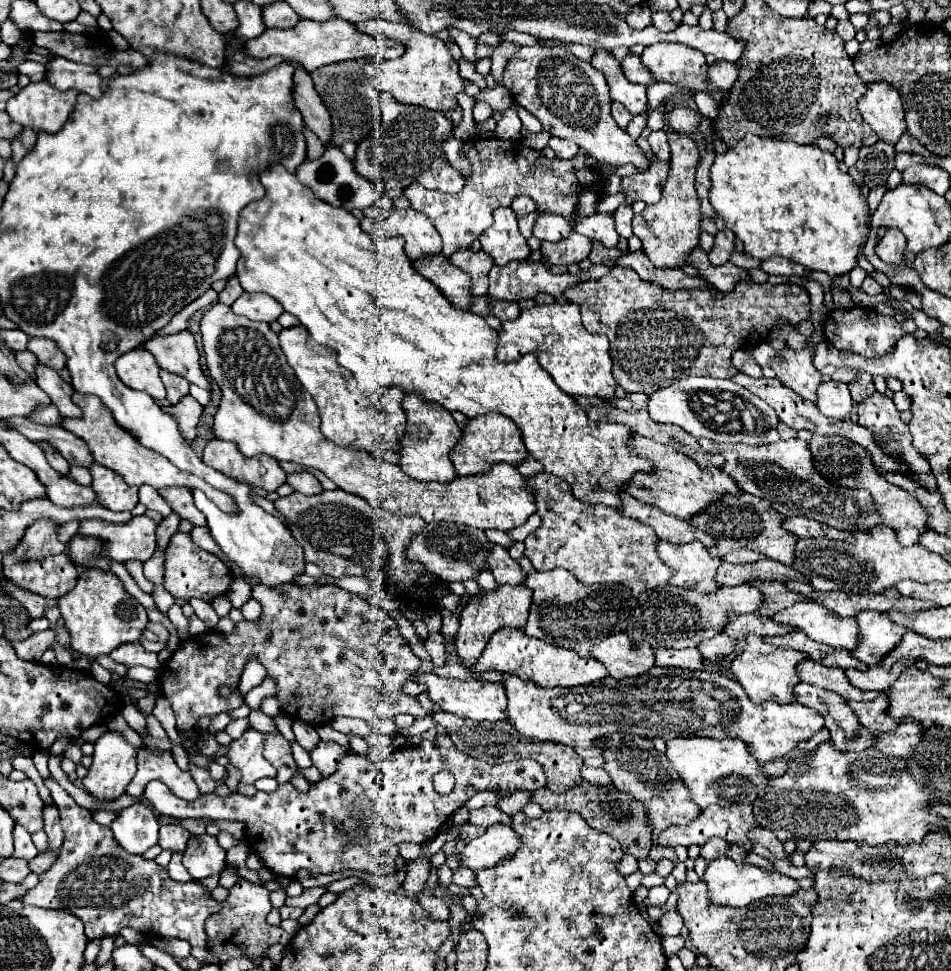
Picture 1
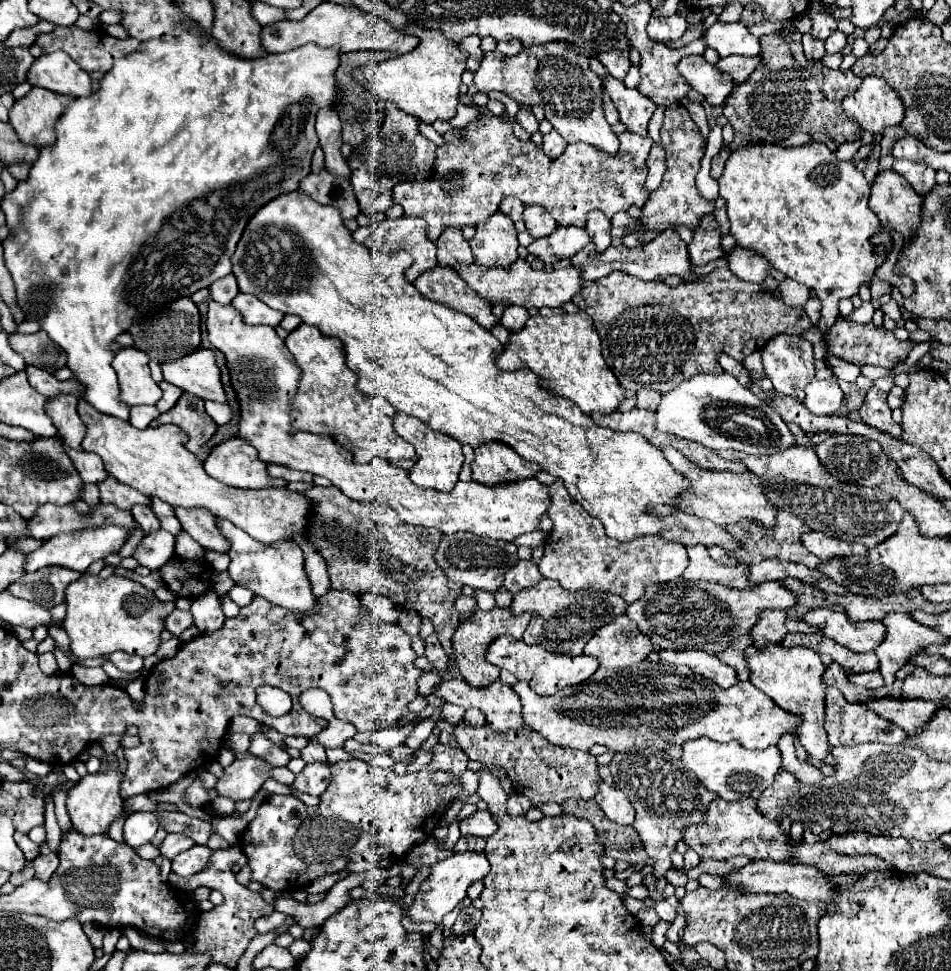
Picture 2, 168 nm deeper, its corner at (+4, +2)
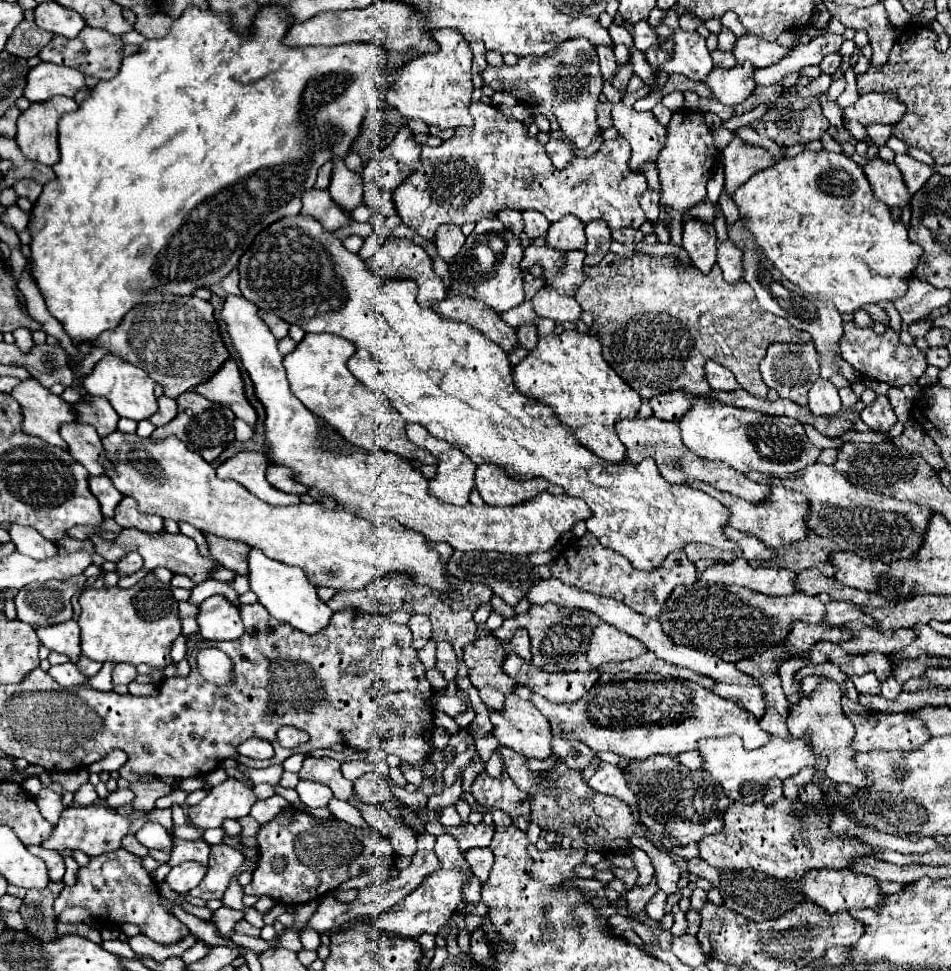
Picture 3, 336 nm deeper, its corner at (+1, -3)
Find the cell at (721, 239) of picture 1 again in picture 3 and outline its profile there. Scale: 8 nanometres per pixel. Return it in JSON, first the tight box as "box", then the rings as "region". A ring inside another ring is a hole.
{"box":[682,219,716,273],"region":[[[686,219],[682,223],[682,247],[688,251],[692,265],[708,273],[716,263],[716,231],[712,223]]]}

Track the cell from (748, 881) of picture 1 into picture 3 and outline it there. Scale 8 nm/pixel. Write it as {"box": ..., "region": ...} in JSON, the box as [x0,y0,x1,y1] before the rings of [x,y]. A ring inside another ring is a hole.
{"box":[800,869,884,913],"region":[[[820,869],[820,871],[810,871],[800,879],[800,889],[802,893],[818,903],[822,909],[828,913],[838,913],[838,911],[848,911],[848,909],[866,909],[866,907],[878,907],[884,901],[884,893],[880,891],[878,879],[870,875],[856,873],[852,869]]]}

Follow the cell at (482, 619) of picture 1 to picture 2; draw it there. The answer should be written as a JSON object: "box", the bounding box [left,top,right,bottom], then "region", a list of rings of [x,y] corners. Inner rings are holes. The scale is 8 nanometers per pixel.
{"box":[453,608,531,686],"region":[[[493,608],[489,612],[475,610],[469,618],[465,618],[461,622],[461,626],[455,630],[455,636],[453,636],[455,664],[457,664],[459,672],[463,674],[463,678],[471,686],[487,686],[487,684],[495,682],[499,678],[499,668],[485,660],[485,650],[487,650],[489,642],[495,640],[501,634],[511,634],[515,638],[521,638],[523,632],[525,632],[525,628],[527,628],[527,624],[529,624],[529,620],[531,620],[529,612],[525,612],[523,616],[515,616],[509,608]]]}

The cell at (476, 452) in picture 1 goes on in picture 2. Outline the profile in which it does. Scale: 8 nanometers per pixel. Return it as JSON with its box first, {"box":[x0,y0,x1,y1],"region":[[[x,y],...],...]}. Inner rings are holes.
{"box":[471,442,541,486],"region":[[[493,442],[475,448],[475,460],[471,464],[473,480],[485,486],[495,486],[499,482],[513,482],[521,478],[533,478],[541,466],[523,460],[507,444]]]}

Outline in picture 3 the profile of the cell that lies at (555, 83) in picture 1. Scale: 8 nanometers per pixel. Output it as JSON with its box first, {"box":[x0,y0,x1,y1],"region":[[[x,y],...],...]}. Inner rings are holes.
{"box":[482,37,604,149],"region":[[[574,37],[570,41],[564,41],[552,51],[552,55],[548,53],[544,57],[520,57],[514,67],[486,67],[482,77],[486,85],[494,87],[496,91],[512,93],[524,105],[550,109],[556,115],[564,135],[578,149],[588,147],[600,131],[596,123],[596,107],[604,79],[598,69],[596,49],[586,39]]]}

